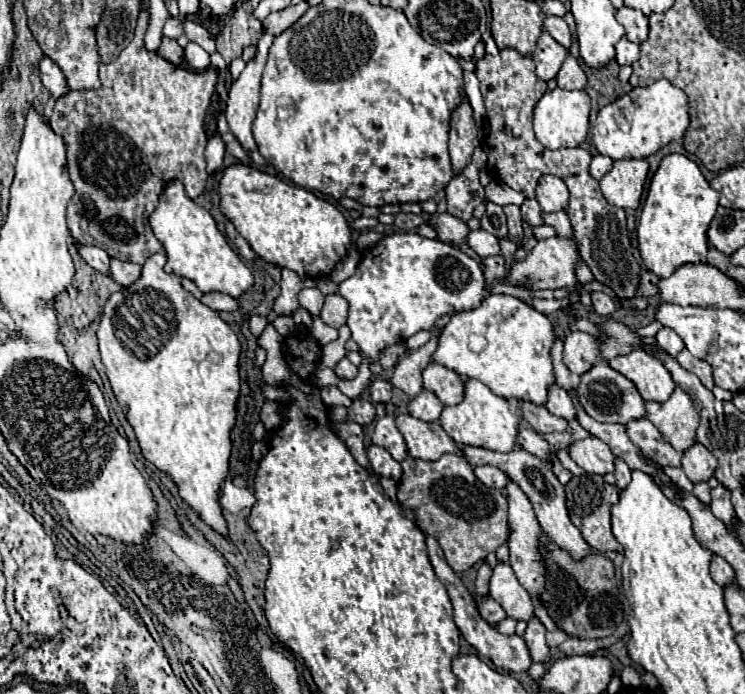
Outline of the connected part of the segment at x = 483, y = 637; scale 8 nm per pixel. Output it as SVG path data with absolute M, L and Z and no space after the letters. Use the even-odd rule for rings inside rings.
M426 536L426 544L428 544L428 556L430 556L430 562L434 566L434 572L438 576L438 580L446 586L448 590L448 596L450 596L450 602L454 606L454 622L458 626L458 630L462 632L462 636L466 638L468 644L472 644L480 654L488 656L494 666L498 668L504 668L508 672L528 672L528 668L532 666L532 658L530 658L530 652L528 652L528 646L524 642L524 638L512 634L512 636L504 636L500 634L496 628L492 628L476 610L476 604L474 604L474 598L468 594L466 586L462 584L462 580L454 574L454 570L446 564L444 556L442 556L442 550L438 546L438 542L432 538L432 536Z

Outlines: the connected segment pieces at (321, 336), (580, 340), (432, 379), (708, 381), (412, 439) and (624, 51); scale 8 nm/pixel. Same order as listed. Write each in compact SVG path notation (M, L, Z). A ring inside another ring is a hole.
M312 316L312 332L314 332L314 338L316 338L322 346L338 338L338 330L326 326L318 316Z
M570 332L564 340L564 364L574 374L588 372L598 360L596 340L586 332Z
M430 362L428 368L422 372L422 378L424 388L428 392L434 392L444 406L456 406L464 400L464 380L454 370Z
M682 350L682 352L676 356L676 360L678 360L686 370L690 370L692 374L696 374L696 376L700 378L700 382L702 382L708 390L714 388L710 364L706 364L704 360L698 360L698 358L694 358L694 356L690 356L690 352L686 352L686 350Z
M400 414L396 426L402 432L408 454L420 460L438 460L442 454L462 454L460 446L446 434L438 422L422 422L410 414Z
M622 38L618 44L616 44L616 62L622 66L622 64L634 64L640 56L640 48L630 42L628 38Z

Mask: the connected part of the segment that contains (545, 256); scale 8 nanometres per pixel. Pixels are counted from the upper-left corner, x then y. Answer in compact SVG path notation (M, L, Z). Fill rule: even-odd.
M554 236L554 238L546 238L540 240L530 254L512 264L510 276L506 278L512 286L524 286L524 288L532 288L532 290L558 290L558 288L580 288L580 282L576 278L576 266L578 266L578 242L574 238L562 238L562 236Z

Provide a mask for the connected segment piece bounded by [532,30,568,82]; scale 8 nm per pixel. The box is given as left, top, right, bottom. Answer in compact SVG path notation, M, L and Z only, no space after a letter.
M544 30L542 36L540 36L540 40L538 40L538 48L536 48L534 56L532 56L532 60L534 60L534 64L536 64L536 76L538 76L540 80L544 80L544 82L556 78L556 74L558 74L564 58L566 58L566 54L568 54L568 50L562 48L562 46Z

